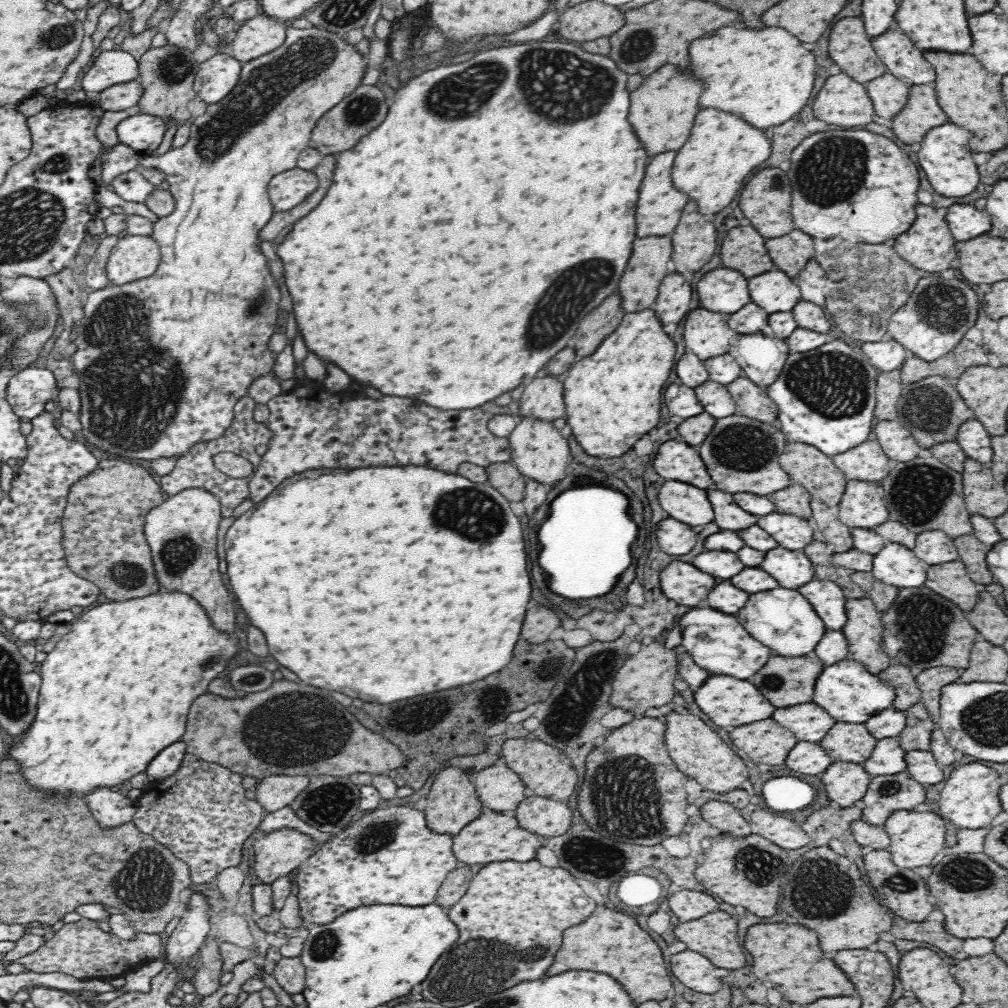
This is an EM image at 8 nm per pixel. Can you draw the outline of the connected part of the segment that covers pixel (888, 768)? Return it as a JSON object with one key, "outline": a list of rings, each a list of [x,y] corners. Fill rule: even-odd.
{"outline":[[[898,737],[877,740],[870,758],[862,765],[873,777],[906,771],[905,750],[900,746]]]}

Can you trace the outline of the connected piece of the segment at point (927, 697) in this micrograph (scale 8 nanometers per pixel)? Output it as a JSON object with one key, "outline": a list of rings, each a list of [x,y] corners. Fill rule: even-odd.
{"outline":[[[952,667],[927,668],[915,677],[930,718],[937,724],[940,716],[940,697],[943,686],[958,681],[960,670]]]}

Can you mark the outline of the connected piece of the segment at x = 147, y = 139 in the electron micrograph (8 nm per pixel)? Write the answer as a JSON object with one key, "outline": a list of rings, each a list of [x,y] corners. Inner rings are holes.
{"outline":[[[144,113],[128,116],[114,128],[116,142],[136,152],[148,153],[158,148],[164,136],[164,121]]]}

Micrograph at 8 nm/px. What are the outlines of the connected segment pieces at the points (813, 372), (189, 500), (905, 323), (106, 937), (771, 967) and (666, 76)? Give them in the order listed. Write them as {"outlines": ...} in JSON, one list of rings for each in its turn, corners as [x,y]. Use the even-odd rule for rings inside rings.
{"outlines":[[[[835,339],[808,352],[790,353],[778,378],[765,390],[777,405],[776,424],[787,442],[804,442],[833,458],[868,440],[875,417],[878,374],[861,347]]],[[[199,488],[183,490],[148,512],[144,523],[143,532],[152,553],[154,575],[156,575],[158,584],[164,588],[163,592],[180,592],[192,597],[204,608],[204,612],[208,614],[208,618],[216,630],[224,632],[226,635],[234,634],[234,628],[236,628],[234,602],[230,598],[230,592],[218,569],[220,560],[216,554],[216,536],[220,524],[220,503],[215,495]]],[[[941,273],[921,277],[904,306],[890,316],[886,335],[902,343],[925,361],[935,361],[948,354],[978,320],[982,293],[966,280],[944,278]]],[[[82,918],[76,924],[64,924],[54,933],[54,938],[38,948],[36,953],[17,962],[37,973],[64,973],[80,980],[89,980],[125,976],[145,962],[163,958],[165,942],[157,934],[138,932],[134,941],[121,940],[114,933],[103,932],[97,922]]],[[[756,924],[748,928],[744,948],[754,956],[756,974],[766,974],[776,990],[780,990],[790,1002],[810,1004],[818,998],[836,996],[836,994],[854,994],[852,982],[846,978],[838,966],[824,956],[818,946],[814,930],[808,930],[800,924]]],[[[666,65],[656,70],[630,95],[628,121],[634,134],[644,144],[648,156],[656,156],[668,150],[680,150],[688,140],[694,118],[699,111],[698,100],[704,90],[704,83],[688,73],[688,68],[680,71],[674,65]]]]}

